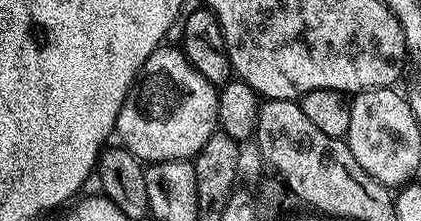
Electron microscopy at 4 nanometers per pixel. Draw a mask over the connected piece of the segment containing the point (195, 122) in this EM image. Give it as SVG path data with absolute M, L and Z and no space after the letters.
M161 47L146 59L140 68L140 75L124 101L122 111L116 120L115 136L120 137L119 144L129 149L142 163L153 161L186 161L195 158L206 139L218 132L218 99L217 86L211 85L186 59L183 49L179 47Z

